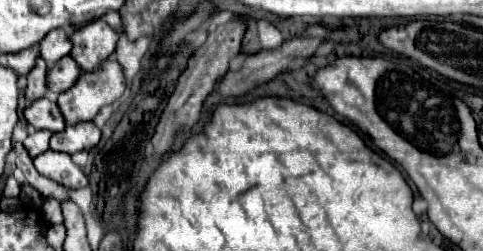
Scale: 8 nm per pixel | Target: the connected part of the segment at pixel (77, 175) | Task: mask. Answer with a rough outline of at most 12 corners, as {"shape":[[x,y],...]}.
{"shape":[[48,149],[34,159],[44,177],[66,189],[88,185],[66,153]]}

